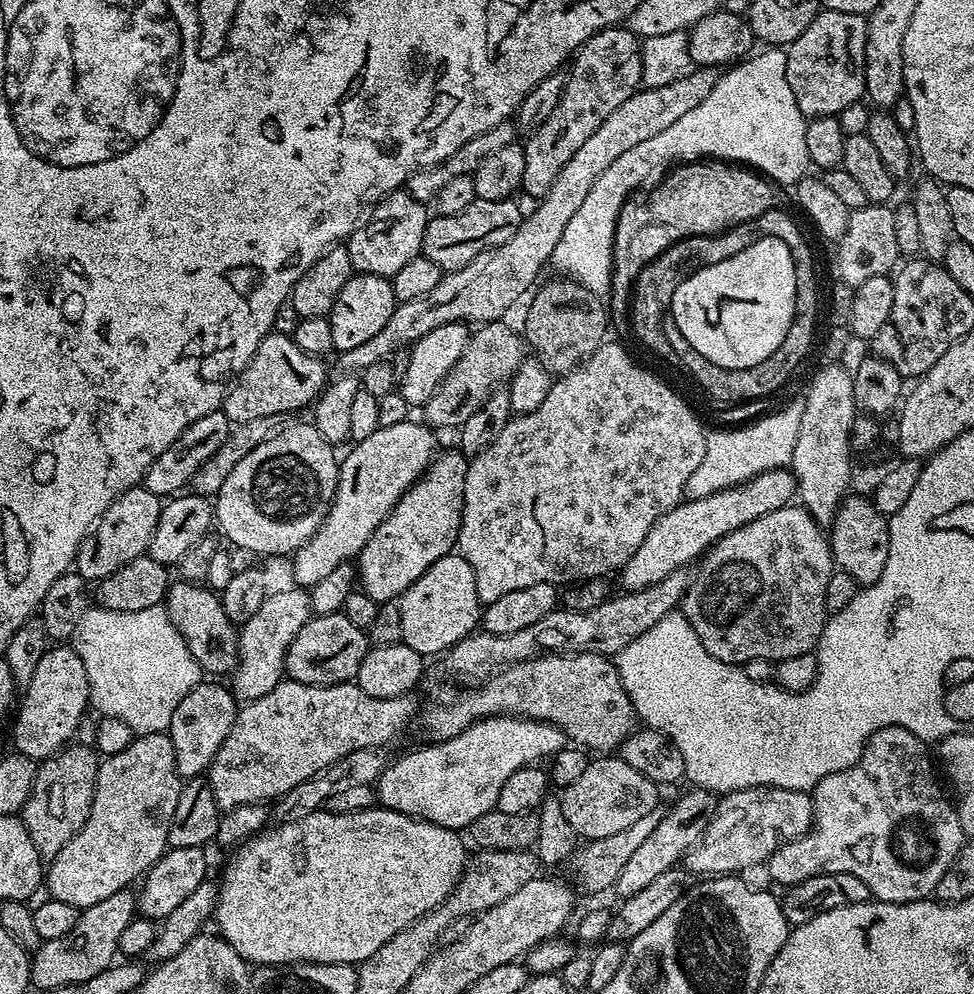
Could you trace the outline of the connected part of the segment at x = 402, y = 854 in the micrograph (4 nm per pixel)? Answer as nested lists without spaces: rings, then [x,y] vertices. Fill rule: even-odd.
[[[383,806],[358,810],[350,814],[334,814],[327,810],[304,812],[295,818],[277,823],[257,836],[251,836],[245,844],[239,845],[231,853],[228,865],[224,868],[224,885],[219,885],[216,894],[214,924],[217,924],[226,943],[234,949],[249,965],[271,966],[273,964],[351,964],[359,966],[374,950],[390,942],[398,930],[410,926],[419,916],[425,916],[434,910],[454,890],[464,873],[464,865],[470,859],[470,852],[464,849],[464,840],[459,831],[446,826],[431,824],[425,820],[416,820],[401,812],[395,812]]]

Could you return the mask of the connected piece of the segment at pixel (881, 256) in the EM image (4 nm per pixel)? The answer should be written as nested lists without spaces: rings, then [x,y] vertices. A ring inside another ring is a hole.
[[[871,202],[865,203],[863,208],[851,209],[848,213],[846,230],[835,248],[836,272],[840,275],[842,283],[855,286],[867,282],[869,278],[889,275],[901,259],[894,231],[893,209]]]

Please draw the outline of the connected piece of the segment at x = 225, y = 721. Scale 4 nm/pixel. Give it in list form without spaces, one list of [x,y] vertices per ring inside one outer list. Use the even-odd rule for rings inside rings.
[[[202,682],[178,702],[178,710],[174,710],[174,718],[170,718],[168,737],[174,742],[174,762],[176,770],[184,778],[196,778],[207,773],[214,762],[222,742],[226,742],[226,734],[230,734],[230,726],[234,726],[234,718],[238,711],[238,701],[231,689],[220,682]]]

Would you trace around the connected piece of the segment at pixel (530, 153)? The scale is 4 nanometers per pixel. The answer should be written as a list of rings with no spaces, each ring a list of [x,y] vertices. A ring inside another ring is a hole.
[[[626,26],[604,28],[588,39],[574,53],[570,67],[567,69],[566,90],[562,94],[562,102],[523,141],[526,170],[524,171],[523,191],[535,198],[547,196],[550,186],[558,178],[558,174],[574,158],[578,146],[626,102],[642,84],[642,54],[640,53],[641,37],[633,34]]]

